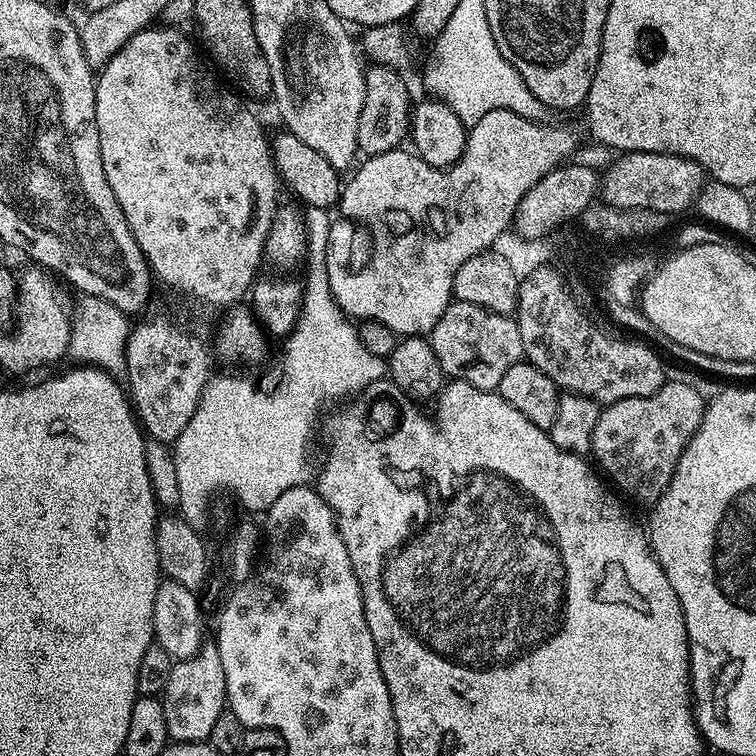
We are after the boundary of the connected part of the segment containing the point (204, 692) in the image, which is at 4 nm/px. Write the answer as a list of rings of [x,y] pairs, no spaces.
[[[205,642],[198,654],[185,660],[177,660],[170,670],[170,682],[166,682],[162,693],[166,710],[166,730],[169,741],[182,742],[207,741],[216,728],[220,715],[226,712],[228,691],[226,674],[222,671],[222,658],[215,643]]]

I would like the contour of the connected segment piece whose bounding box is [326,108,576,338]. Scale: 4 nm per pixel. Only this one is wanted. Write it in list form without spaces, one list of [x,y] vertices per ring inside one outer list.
[[[499,108],[490,110],[490,114],[482,114],[478,122],[468,128],[468,141],[464,147],[464,153],[448,168],[435,168],[425,162],[422,157],[416,155],[415,151],[397,150],[394,152],[383,152],[377,156],[369,156],[363,162],[364,165],[353,174],[347,177],[343,185],[338,201],[338,207],[334,212],[332,229],[330,230],[330,242],[326,246],[326,274],[328,275],[328,285],[332,300],[344,311],[344,315],[353,321],[373,320],[382,326],[396,332],[397,337],[424,336],[431,333],[432,327],[442,318],[442,314],[452,303],[452,283],[458,274],[458,270],[470,258],[474,258],[479,252],[487,252],[493,247],[492,244],[504,231],[509,231],[510,225],[516,218],[516,207],[520,205],[520,200],[550,170],[559,168],[561,164],[569,159],[568,156],[576,148],[576,132],[572,128],[563,128],[556,124],[551,128],[548,122],[522,118],[522,114],[514,114],[514,110]]]

